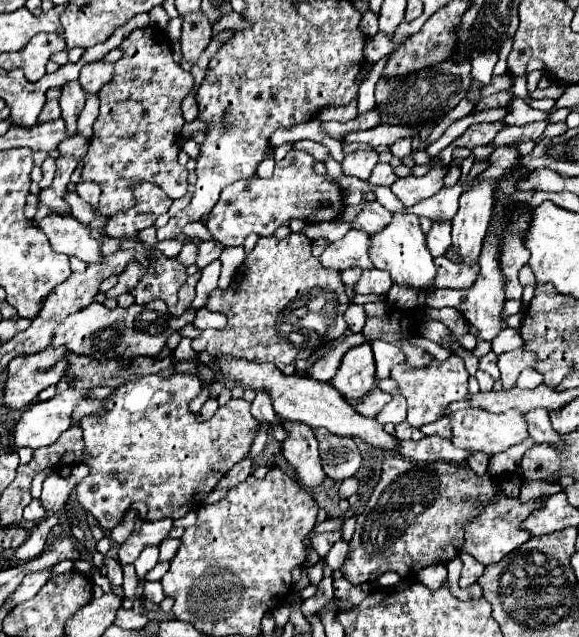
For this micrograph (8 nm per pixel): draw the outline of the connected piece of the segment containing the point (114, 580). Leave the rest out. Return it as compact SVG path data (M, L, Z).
M106 557L104 559L104 565L108 569L108 575L106 577L110 579L110 583L114 587L114 593L120 595L120 597L124 597L124 593L122 593L122 565L116 559L112 559L112 557Z

